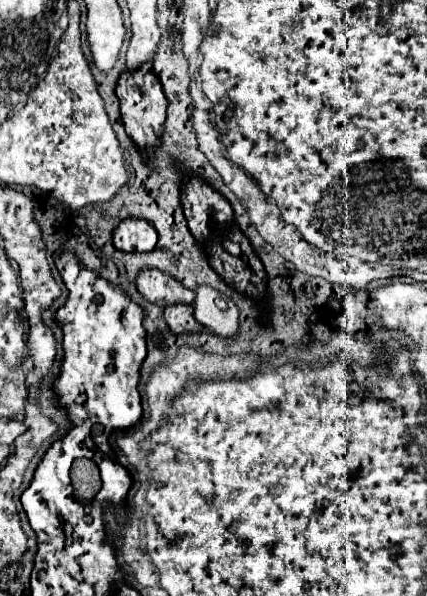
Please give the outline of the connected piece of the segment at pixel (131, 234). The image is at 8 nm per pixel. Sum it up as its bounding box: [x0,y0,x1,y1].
[113,219,157,253]

